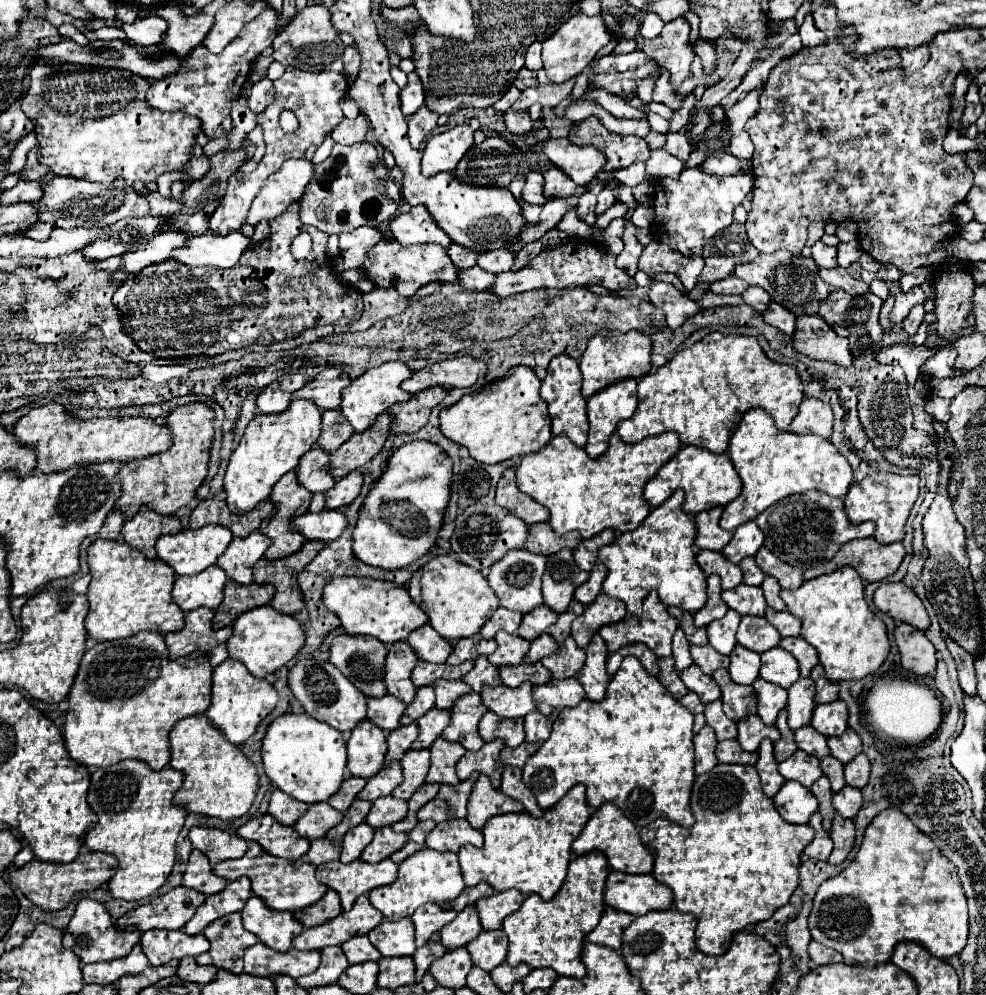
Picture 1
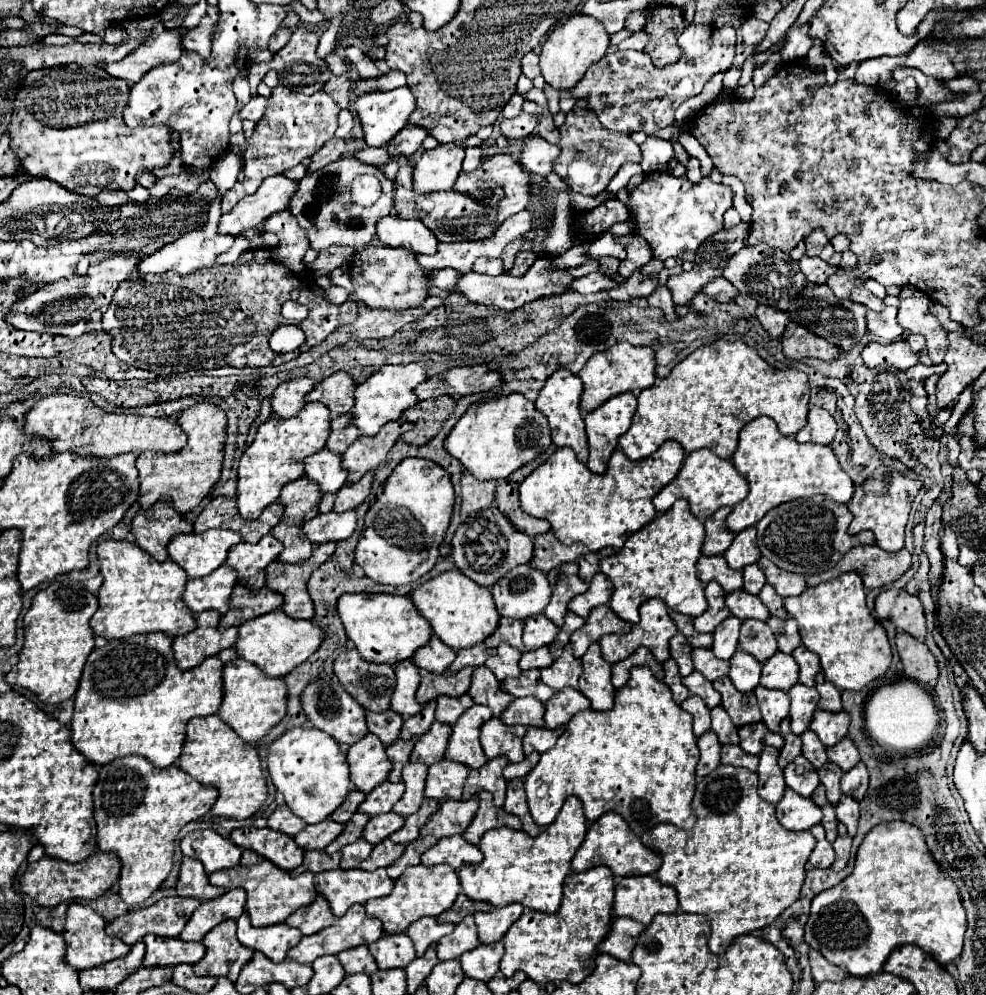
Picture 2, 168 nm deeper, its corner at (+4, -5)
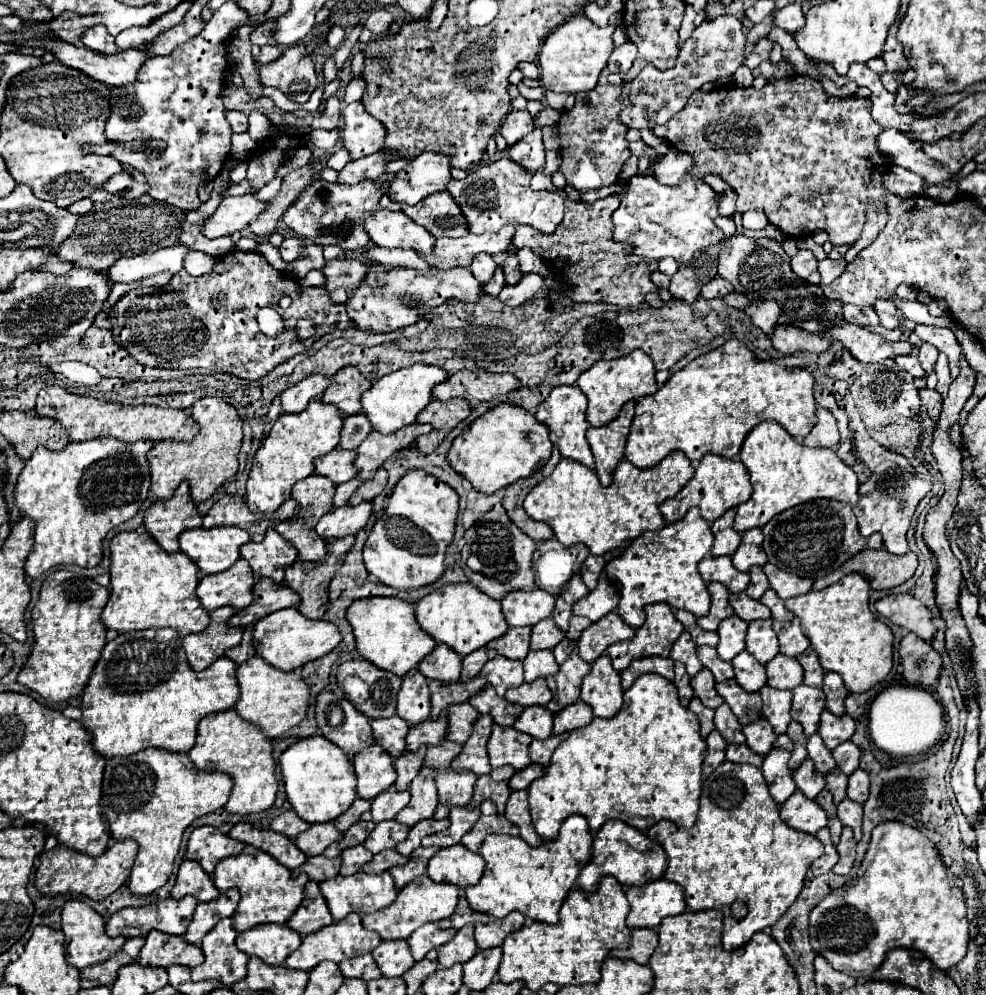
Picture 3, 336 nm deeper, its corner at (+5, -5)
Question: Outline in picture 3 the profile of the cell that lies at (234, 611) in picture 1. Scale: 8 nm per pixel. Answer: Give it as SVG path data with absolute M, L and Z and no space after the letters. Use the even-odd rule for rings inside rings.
M260 579L254 587L254 601L246 609L240 609L228 621L228 625L246 627L274 611L280 611L286 607L296 607L298 603L300 603L300 595L296 591L292 591L288 585L276 583L272 579Z

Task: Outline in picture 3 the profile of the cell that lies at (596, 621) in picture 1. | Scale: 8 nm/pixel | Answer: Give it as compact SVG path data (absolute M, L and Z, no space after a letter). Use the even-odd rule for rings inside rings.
M608 613L600 621L592 623L578 641L578 653L586 663L594 663L612 643L634 637L634 629L626 625L620 615Z

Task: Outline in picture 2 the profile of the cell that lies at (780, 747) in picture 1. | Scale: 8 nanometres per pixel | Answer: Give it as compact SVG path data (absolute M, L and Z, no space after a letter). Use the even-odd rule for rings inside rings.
M787 717L781 721L781 731L779 731L779 733L781 733L783 739L785 739L785 745L783 745L781 753L779 753L779 767L783 769L789 761L793 761L793 759L801 753L801 739L791 733L791 729L789 729L789 719L787 719Z

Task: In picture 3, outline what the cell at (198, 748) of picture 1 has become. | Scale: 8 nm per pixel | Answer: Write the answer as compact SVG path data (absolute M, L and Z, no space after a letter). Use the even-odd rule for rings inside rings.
M236 709L204 717L198 725L196 745L188 755L198 769L222 771L234 779L230 799L224 807L228 813L240 815L260 813L274 805L278 793L278 779L276 779L276 761L272 757L272 739L264 737L264 733L256 729L256 725L240 721L240 717L236 717Z

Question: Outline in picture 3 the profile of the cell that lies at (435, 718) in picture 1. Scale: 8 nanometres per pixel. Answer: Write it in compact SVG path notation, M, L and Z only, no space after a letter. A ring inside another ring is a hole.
M444 739L440 745L434 745L434 747L428 747L426 751L426 761L424 765L428 769L436 769L436 771L448 771L450 769L450 763L452 763L452 757L460 755L460 745Z

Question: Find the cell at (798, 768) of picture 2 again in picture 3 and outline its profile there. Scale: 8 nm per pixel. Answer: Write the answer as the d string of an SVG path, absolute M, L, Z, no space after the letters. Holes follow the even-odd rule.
M806 759L796 771L794 771L794 781L798 785L798 789L808 797L808 799L816 799L816 795L826 787L824 775L820 771L816 771L816 767L812 765L812 759Z

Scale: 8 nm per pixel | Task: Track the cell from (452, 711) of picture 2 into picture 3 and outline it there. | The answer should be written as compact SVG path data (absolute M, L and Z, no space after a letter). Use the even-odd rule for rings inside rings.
M470 703L452 705L448 709L448 735L446 737L460 745L468 741L472 733L472 725L476 723L476 717L478 717L478 711Z

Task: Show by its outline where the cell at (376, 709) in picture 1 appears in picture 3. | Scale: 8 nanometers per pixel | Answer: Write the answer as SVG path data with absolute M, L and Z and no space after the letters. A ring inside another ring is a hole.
M388 717L388 719L376 719L372 721L374 729L374 741L384 747L384 751L390 757L400 757L406 751L406 733L408 733L408 723L402 717Z

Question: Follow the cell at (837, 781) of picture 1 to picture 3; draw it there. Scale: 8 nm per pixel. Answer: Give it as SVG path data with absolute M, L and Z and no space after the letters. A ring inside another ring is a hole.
M836 767L826 775L826 783L830 793L834 795L834 805L838 805L846 797L846 787L848 787L848 777Z

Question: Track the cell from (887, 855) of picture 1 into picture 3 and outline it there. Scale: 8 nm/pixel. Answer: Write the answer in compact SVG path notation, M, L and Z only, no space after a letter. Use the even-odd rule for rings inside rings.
M886 821L874 827L870 847L864 855L857 876L832 891L810 913L810 945L834 969L848 975L870 977L884 961L886 953L896 947L922 951L938 969L946 971L966 957L968 947L968 917L962 891L950 877L938 849L918 829Z

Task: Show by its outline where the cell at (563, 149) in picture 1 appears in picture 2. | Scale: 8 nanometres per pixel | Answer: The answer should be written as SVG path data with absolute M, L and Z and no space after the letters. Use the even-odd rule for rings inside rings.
M535 135L527 139L525 149L521 153L521 163L529 173L535 173L539 177L547 177L553 173L553 161L559 155L559 147L553 143L547 143L543 137Z

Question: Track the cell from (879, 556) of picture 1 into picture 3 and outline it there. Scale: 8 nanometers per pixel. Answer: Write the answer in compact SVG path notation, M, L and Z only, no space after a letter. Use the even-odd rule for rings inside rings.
M866 549L864 553L858 553L856 557L848 559L834 573L830 573L830 575L826 575L822 579L816 579L814 589L820 591L820 589L840 581L848 573L860 573L862 577L868 579L872 589L886 591L886 589L898 587L904 581L908 581L914 575L916 567L918 567L918 557L912 551L898 557L898 555L888 553L886 549L876 549L876 551Z

